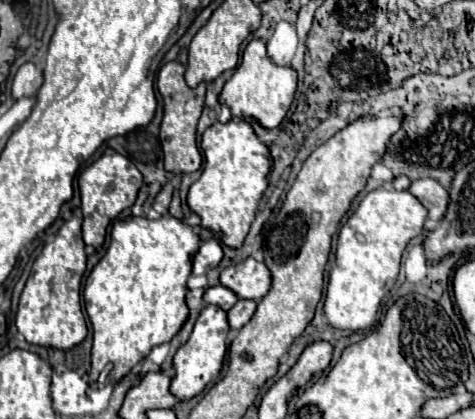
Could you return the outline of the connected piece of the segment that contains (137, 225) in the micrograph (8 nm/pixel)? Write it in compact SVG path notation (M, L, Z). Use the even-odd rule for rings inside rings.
M173 216L113 222L109 248L87 276L83 288L85 310L93 326L91 382L99 378L99 372L107 364L113 364L109 376L121 380L153 346L169 342L187 320L187 278L191 274L191 260L199 248L199 236L191 230L191 226Z

